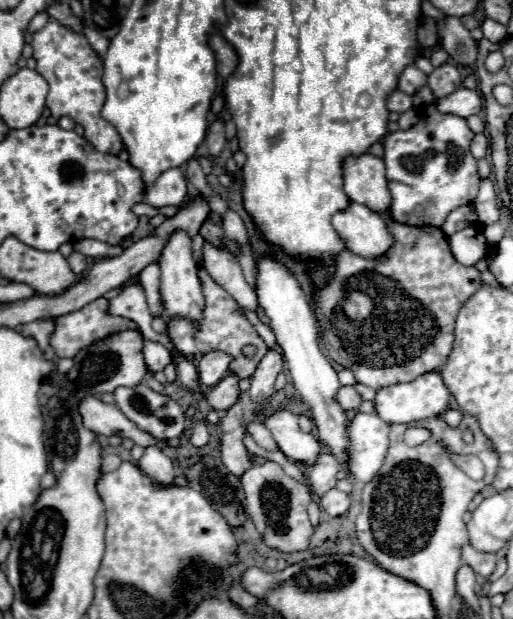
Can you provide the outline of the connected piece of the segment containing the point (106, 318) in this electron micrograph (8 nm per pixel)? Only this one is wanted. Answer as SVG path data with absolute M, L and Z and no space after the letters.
M96 298L94 302L86 304L84 308L76 310L76 312L70 312L70 314L64 314L56 320L56 332L52 334L52 348L56 352L58 358L74 358L80 350L112 336L112 334L118 334L118 332L124 332L124 330L138 330L138 324L130 318L122 318L122 316L112 316L108 312L108 300L106 298Z

